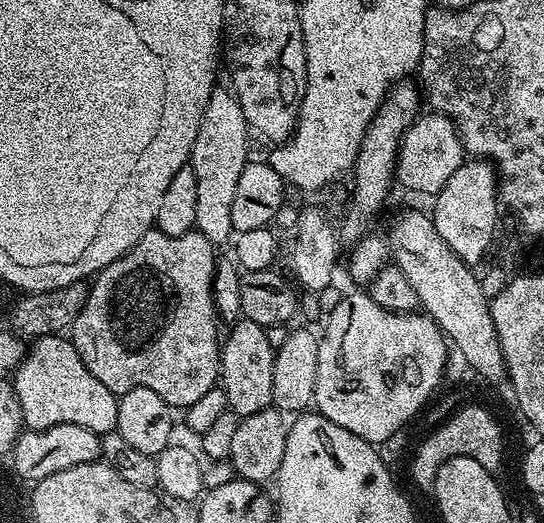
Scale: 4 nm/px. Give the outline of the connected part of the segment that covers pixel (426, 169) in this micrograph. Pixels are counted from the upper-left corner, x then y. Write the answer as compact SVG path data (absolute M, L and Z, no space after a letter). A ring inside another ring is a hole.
M432 110L422 111L402 134L397 154L396 183L401 183L409 192L422 192L426 198L432 198L439 190L443 190L443 186L447 186L447 178L459 170L466 156L461 135L451 117Z

